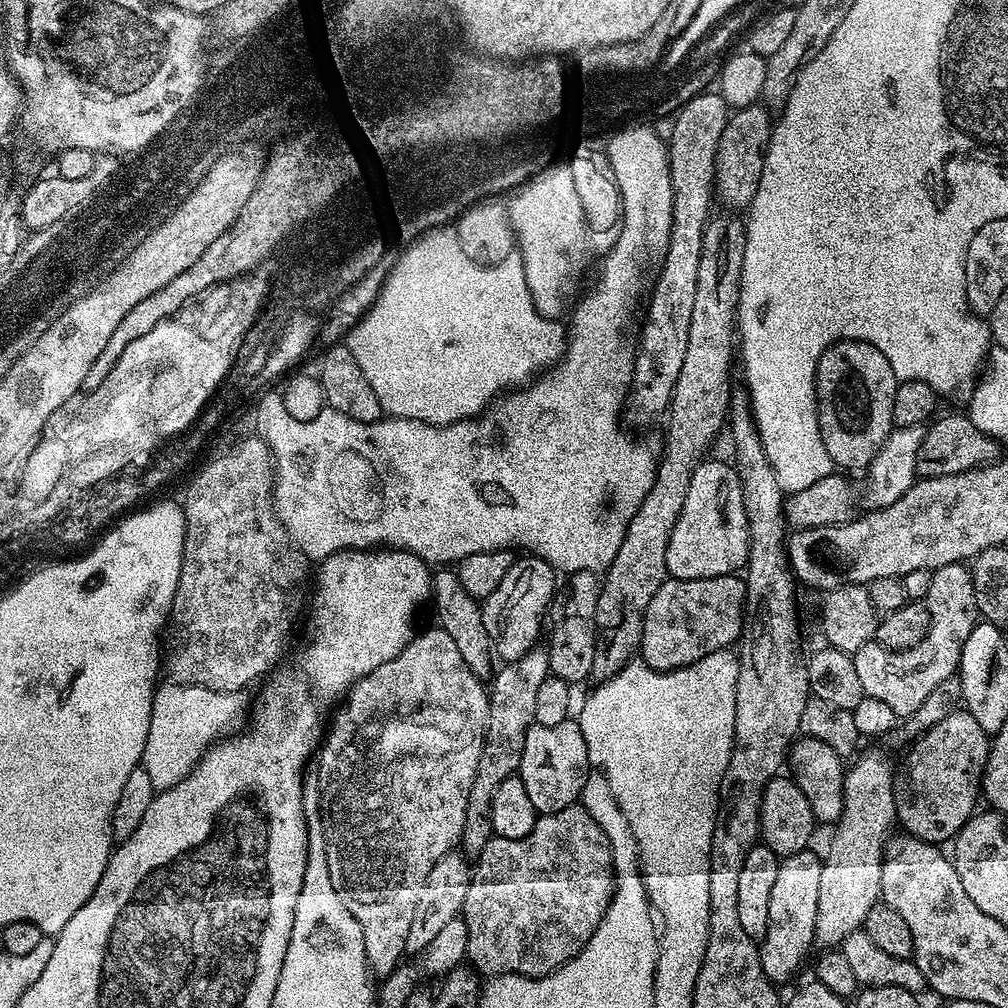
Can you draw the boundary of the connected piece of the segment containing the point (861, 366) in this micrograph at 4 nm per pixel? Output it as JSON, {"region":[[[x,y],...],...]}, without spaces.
{"region":[[[840,340],[822,354],[816,367],[816,409],[820,437],[837,469],[867,469],[892,433],[898,381],[890,362],[861,340]]]}

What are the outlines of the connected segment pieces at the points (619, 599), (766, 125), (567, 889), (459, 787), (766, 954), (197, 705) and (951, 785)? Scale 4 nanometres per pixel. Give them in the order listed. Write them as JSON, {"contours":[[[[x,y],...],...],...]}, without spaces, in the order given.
{"contours":[[[[724,214],[728,216],[713,215],[709,219],[708,225],[704,228],[702,234],[702,254],[698,258],[698,286],[694,286],[694,310],[690,314],[690,334],[686,334],[686,359],[682,362],[682,370],[678,370],[678,382],[672,391],[672,403],[668,406],[666,413],[666,421],[668,420],[668,429],[664,432],[664,452],[659,453],[658,463],[656,465],[656,477],[654,478],[654,486],[650,486],[650,494],[646,494],[646,498],[642,502],[642,506],[632,515],[632,521],[628,524],[628,529],[624,535],[622,546],[618,546],[618,554],[614,554],[614,562],[606,569],[602,576],[600,593],[598,594],[598,606],[596,607],[596,645],[594,646],[594,666],[592,667],[591,679],[599,682],[608,680],[615,676],[616,672],[629,663],[637,655],[640,639],[642,638],[642,622],[644,621],[644,611],[650,602],[650,598],[654,598],[654,594],[658,594],[658,586],[662,586],[666,577],[669,575],[666,564],[667,543],[670,542],[671,531],[674,530],[675,523],[678,520],[679,512],[682,510],[684,501],[686,501],[686,492],[690,487],[691,475],[694,474],[696,465],[705,459],[708,447],[712,444],[712,439],[725,427],[728,419],[728,403],[732,401],[732,393],[734,385],[728,381],[728,375],[732,372],[732,360],[734,364],[734,333],[736,332],[736,304],[740,300],[740,283],[742,282],[742,258],[746,254],[746,224],[743,219],[740,220],[739,215]]],[[[760,102],[737,108],[729,115],[726,130],[722,130],[722,138],[718,138],[714,196],[719,203],[721,200],[728,207],[725,209],[747,209],[754,194],[758,194],[758,182],[762,182],[764,156],[768,153],[768,143],[774,127],[773,117],[768,115],[769,109]]],[[[573,806],[566,810],[558,810],[549,816],[540,816],[536,821],[534,830],[530,830],[530,834],[526,834],[524,840],[511,840],[510,838],[493,835],[492,840],[486,842],[486,846],[480,851],[479,856],[475,857],[471,874],[472,881],[466,890],[466,902],[462,913],[462,919],[466,922],[466,934],[468,935],[466,960],[484,978],[505,976],[507,972],[533,978],[547,976],[549,972],[563,966],[567,960],[573,960],[586,946],[589,938],[598,930],[598,922],[602,922],[602,918],[612,901],[612,889],[614,887],[612,847],[602,830],[602,826],[598,826],[598,822],[594,822],[594,818],[583,806]]],[[[439,626],[431,627],[426,629],[425,632],[417,631],[409,644],[394,658],[390,658],[390,662],[382,662],[382,666],[378,666],[378,670],[366,674],[357,684],[352,685],[348,689],[348,694],[343,697],[342,703],[339,705],[341,708],[337,710],[336,717],[332,720],[332,725],[329,728],[327,725],[326,735],[323,737],[318,749],[318,760],[320,756],[320,776],[318,775],[320,817],[322,818],[322,830],[326,838],[326,866],[330,874],[330,882],[334,886],[338,898],[342,898],[342,906],[346,906],[346,910],[350,910],[350,914],[358,922],[358,926],[362,926],[362,942],[366,946],[366,958],[368,959],[369,969],[380,978],[389,976],[395,968],[400,967],[405,959],[406,934],[410,934],[414,910],[418,907],[418,897],[422,894],[422,886],[426,886],[426,878],[430,875],[430,870],[434,870],[434,862],[438,862],[438,858],[442,858],[459,845],[462,826],[466,822],[466,802],[470,802],[470,786],[474,786],[474,774],[478,770],[478,758],[482,758],[482,746],[484,745],[484,731],[486,730],[486,718],[488,717],[488,693],[485,681],[481,677],[476,676],[474,670],[470,670],[470,666],[466,666],[466,662],[462,662],[462,654],[458,654],[458,646],[454,646],[454,641],[451,640],[450,634],[446,634]]],[[[812,850],[786,856],[778,866],[778,882],[770,889],[770,919],[766,934],[759,941],[760,961],[766,978],[783,986],[814,948],[818,918],[818,885],[822,878],[822,860]]],[[[171,682],[165,685],[157,687],[152,698],[150,729],[141,760],[141,767],[146,770],[156,791],[176,785],[217,739],[237,733],[244,726],[248,708],[243,691],[212,691]]],[[[954,710],[938,726],[926,730],[917,736],[914,743],[907,749],[908,757],[904,765],[899,765],[896,772],[896,819],[899,827],[907,835],[918,838],[927,844],[944,846],[944,843],[955,838],[971,816],[977,811],[976,799],[982,796],[982,781],[984,778],[984,767],[988,761],[988,749],[990,747],[989,733],[974,722],[974,718],[966,710]]]]}

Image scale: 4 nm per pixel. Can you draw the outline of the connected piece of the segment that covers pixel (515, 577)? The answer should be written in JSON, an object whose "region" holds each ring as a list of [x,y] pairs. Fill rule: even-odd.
{"region":[[[524,554],[513,559],[506,578],[498,582],[498,590],[482,602],[482,622],[486,622],[486,634],[492,643],[493,653],[507,662],[522,658],[529,649],[537,645],[536,638],[541,637],[542,625],[552,597],[558,587],[558,576],[552,565],[541,560],[539,556]]]}

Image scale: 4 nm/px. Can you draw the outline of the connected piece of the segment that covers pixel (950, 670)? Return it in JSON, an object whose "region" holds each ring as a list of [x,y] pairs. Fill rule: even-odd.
{"region":[[[963,563],[942,566],[932,572],[926,603],[930,610],[930,630],[918,646],[891,652],[873,642],[862,646],[852,656],[854,671],[858,674],[858,682],[862,682],[864,695],[886,702],[898,718],[914,714],[914,710],[918,710],[918,706],[922,706],[922,702],[926,702],[926,698],[930,698],[942,682],[957,675],[962,646],[966,638],[970,638],[970,630],[974,630],[978,623],[972,574]]]}

